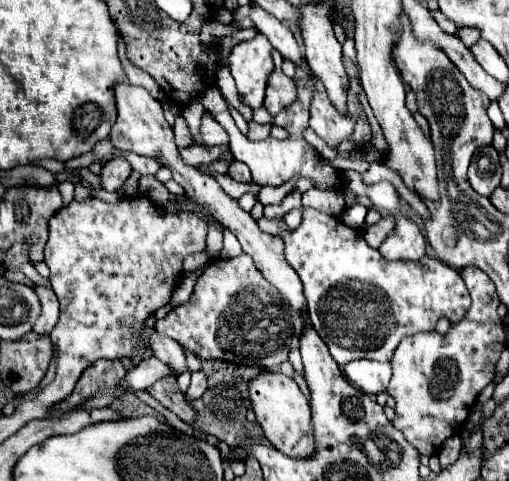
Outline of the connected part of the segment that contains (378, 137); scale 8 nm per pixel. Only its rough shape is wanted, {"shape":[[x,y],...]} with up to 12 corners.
{"shape":[[362,87],[359,100],[372,131],[371,143],[386,143]]}

